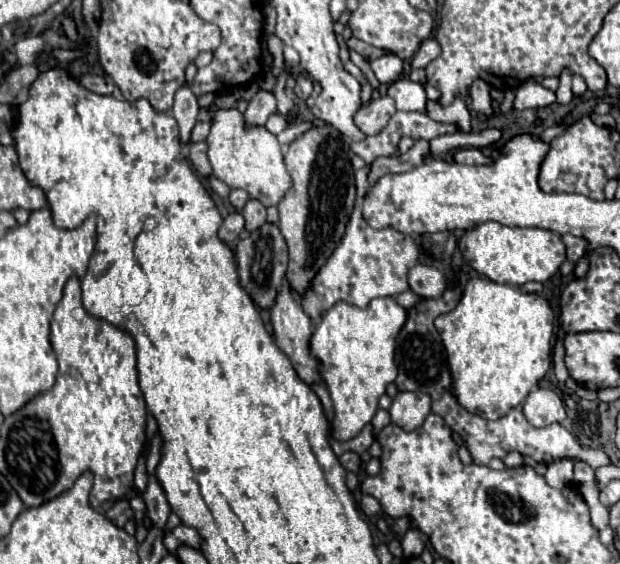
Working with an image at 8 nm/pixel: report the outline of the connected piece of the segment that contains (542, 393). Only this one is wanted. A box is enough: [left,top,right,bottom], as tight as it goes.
[524,388,566,426]

